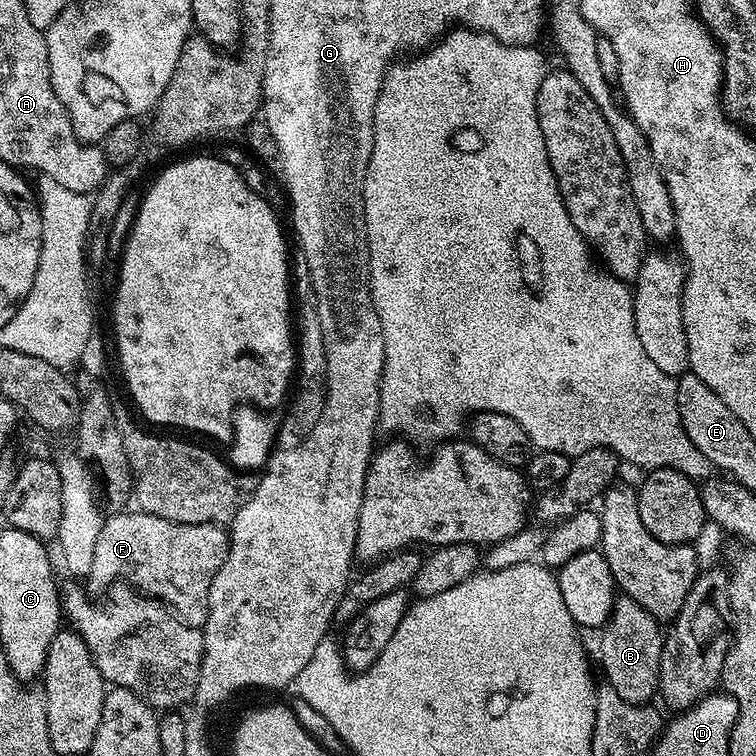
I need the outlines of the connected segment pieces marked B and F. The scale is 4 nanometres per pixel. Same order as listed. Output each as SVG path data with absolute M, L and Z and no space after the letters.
M621 595L612 607L612 616L605 622L600 636L600 664L604 667L606 684L617 692L618 696L628 703L647 705L657 695L660 687L660 655L664 649L662 628L649 612L642 610L638 602Z
M128 510L113 511L116 513L101 523L87 587L103 593L117 582L127 582L145 597L167 605L189 629L203 629L210 582L228 556L229 533L219 524L179 524L139 510L124 511Z

